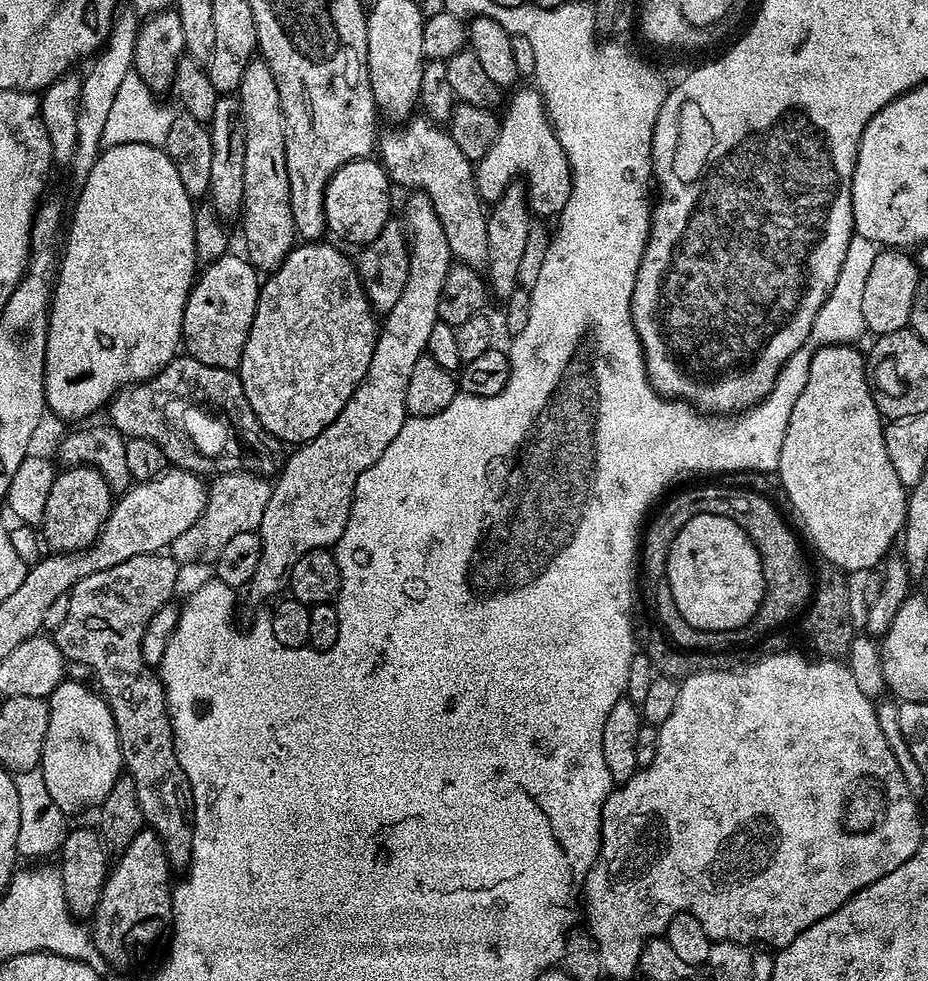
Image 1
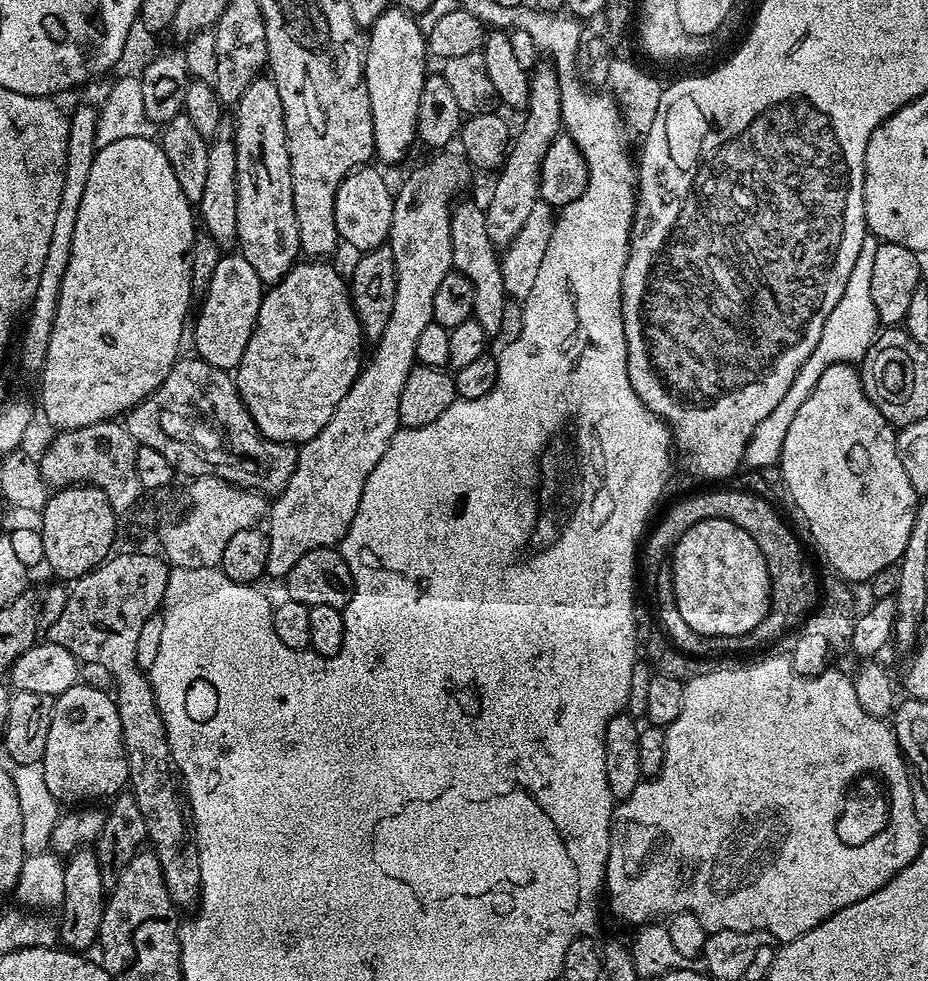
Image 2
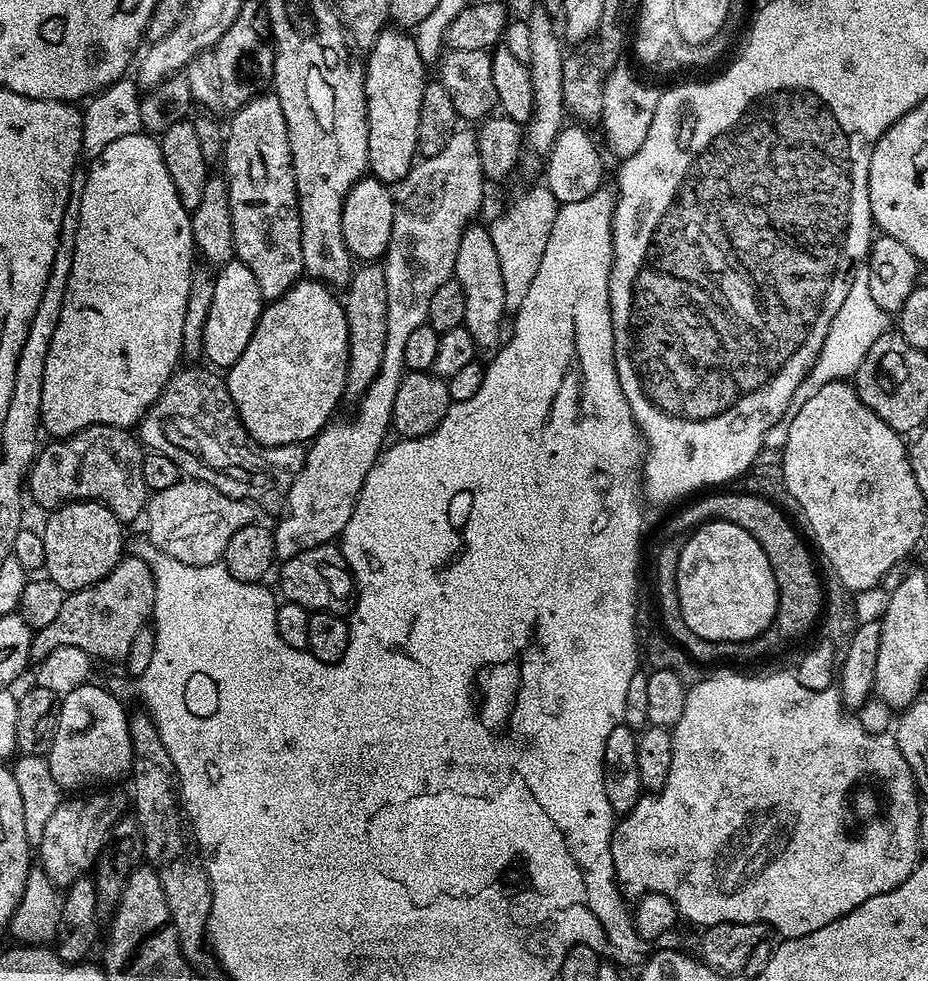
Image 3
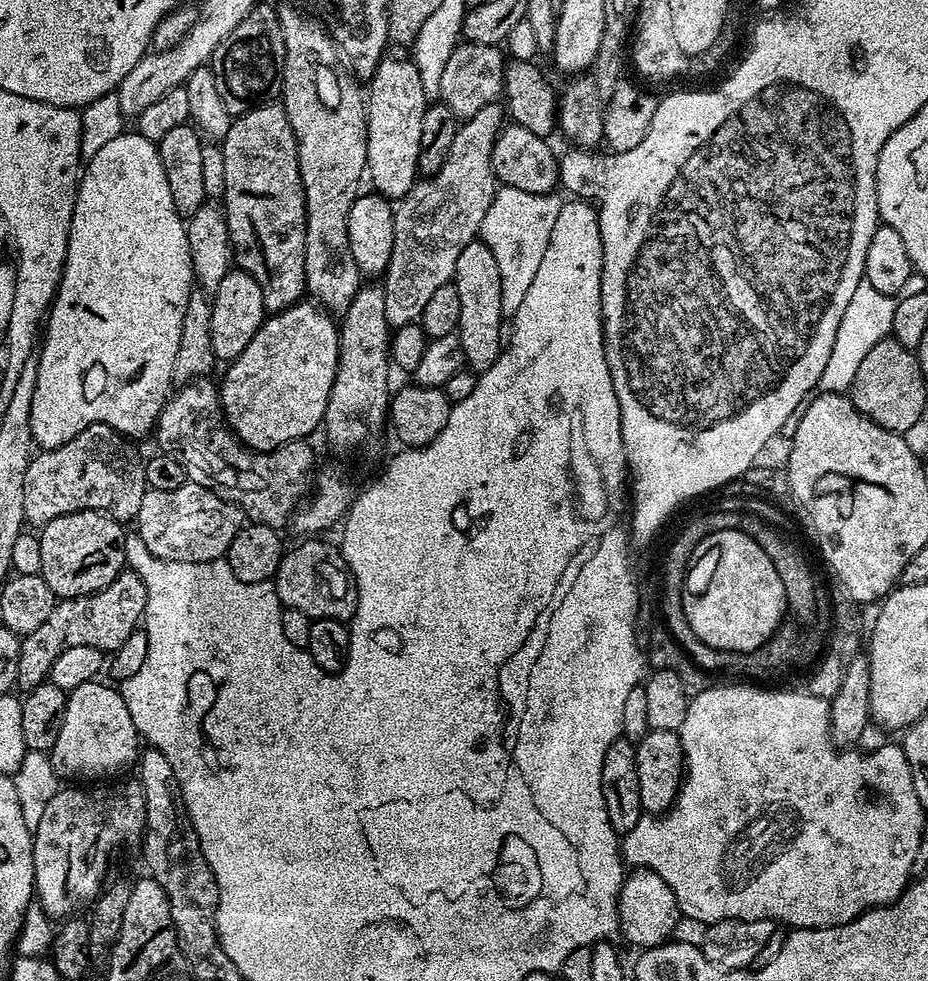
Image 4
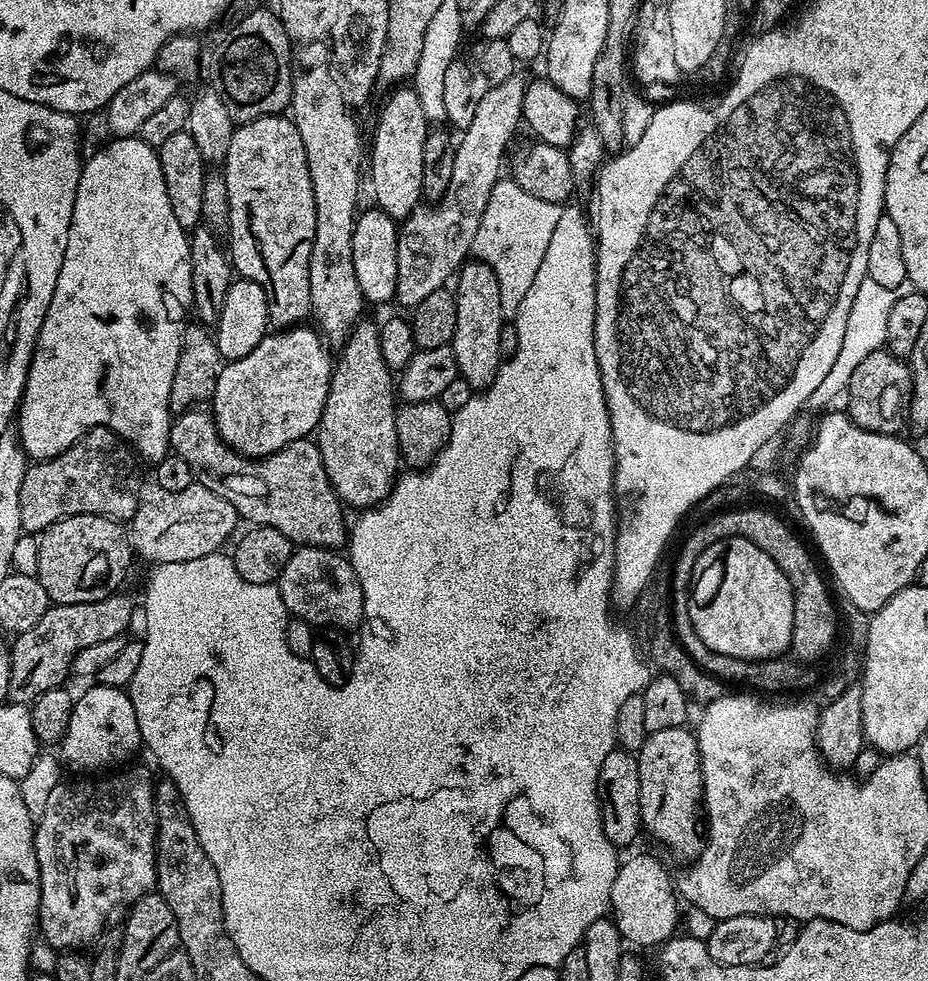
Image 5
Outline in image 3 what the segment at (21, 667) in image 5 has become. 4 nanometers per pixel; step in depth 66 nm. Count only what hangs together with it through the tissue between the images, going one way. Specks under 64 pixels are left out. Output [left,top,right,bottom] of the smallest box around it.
[32,555,154,662]

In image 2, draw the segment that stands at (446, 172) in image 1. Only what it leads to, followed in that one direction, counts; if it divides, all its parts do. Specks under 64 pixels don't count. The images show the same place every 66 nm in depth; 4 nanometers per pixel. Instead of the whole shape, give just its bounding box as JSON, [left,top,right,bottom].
[450,199,510,338]

